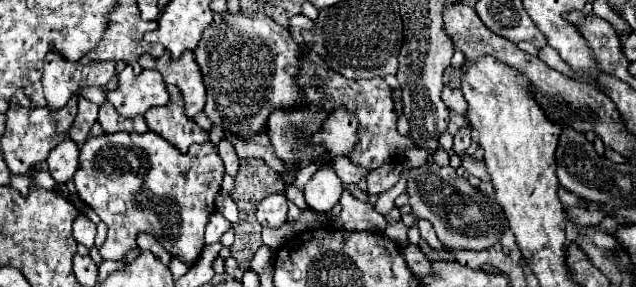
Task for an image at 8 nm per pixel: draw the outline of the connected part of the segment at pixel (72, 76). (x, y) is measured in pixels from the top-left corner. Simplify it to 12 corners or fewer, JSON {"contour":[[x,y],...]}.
{"contour":[[44,62],[44,96],[60,110],[84,86],[116,88],[116,64]]}

